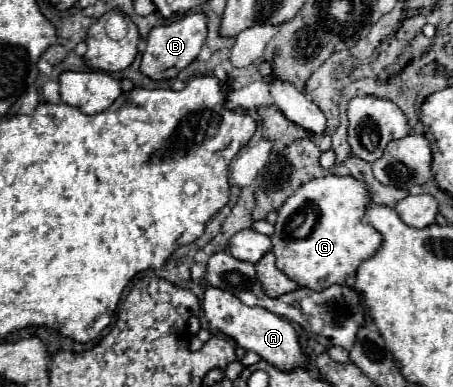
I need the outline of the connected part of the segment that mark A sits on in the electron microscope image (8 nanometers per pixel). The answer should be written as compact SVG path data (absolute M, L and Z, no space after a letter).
M216 287L206 289L202 309L204 309L204 315L210 323L210 327L232 337L240 347L258 353L262 359L272 363L276 369L294 371L298 367L308 365L306 355L302 353L300 341L298 341L298 333L288 319L278 317L276 313L262 309L262 307L248 307L236 295L222 291L222 289L216 289Z

